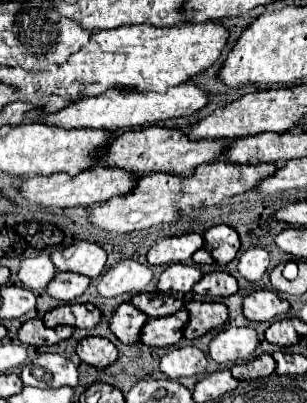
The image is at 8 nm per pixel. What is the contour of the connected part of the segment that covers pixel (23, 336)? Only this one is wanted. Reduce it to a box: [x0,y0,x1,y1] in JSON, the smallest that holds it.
[18,318,74,346]

